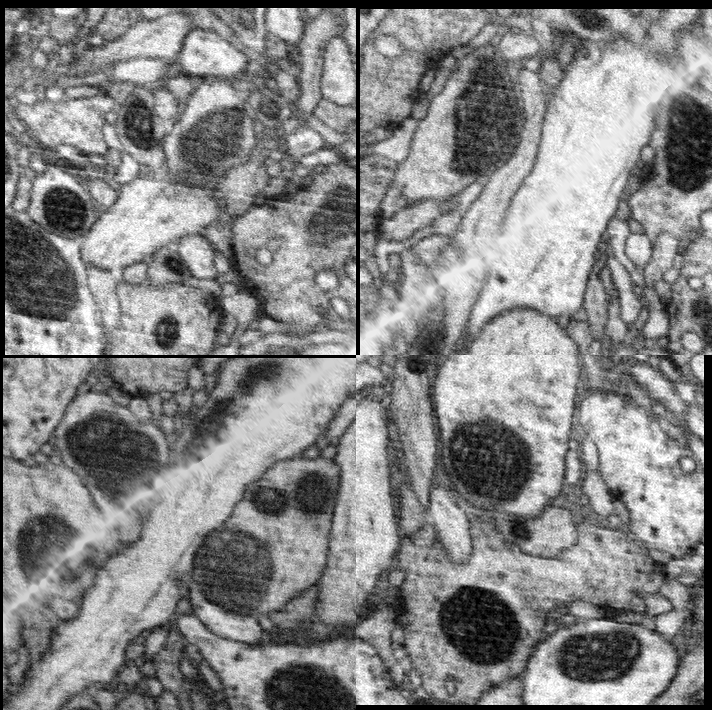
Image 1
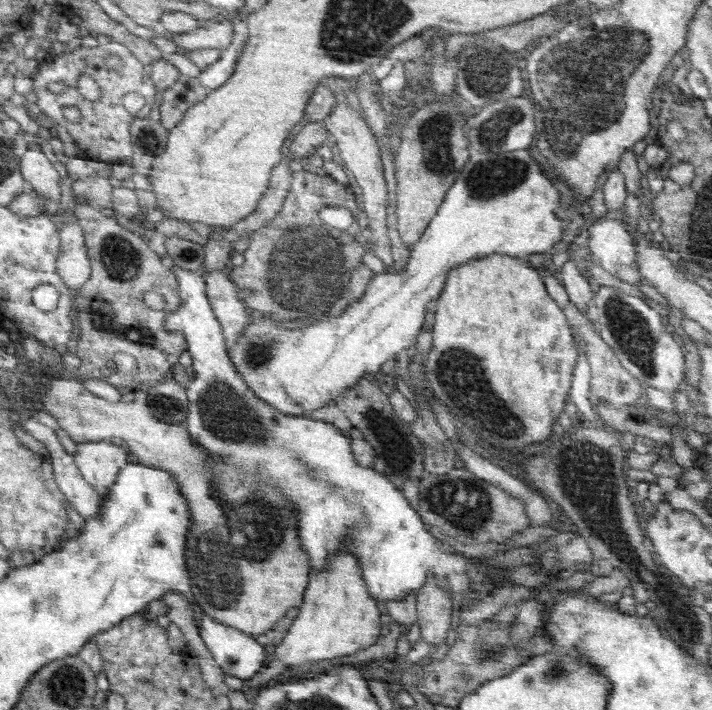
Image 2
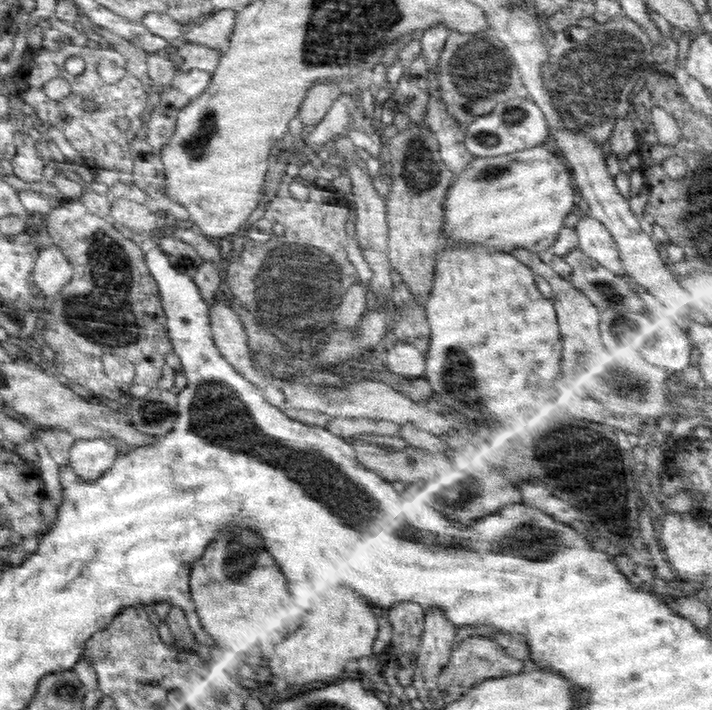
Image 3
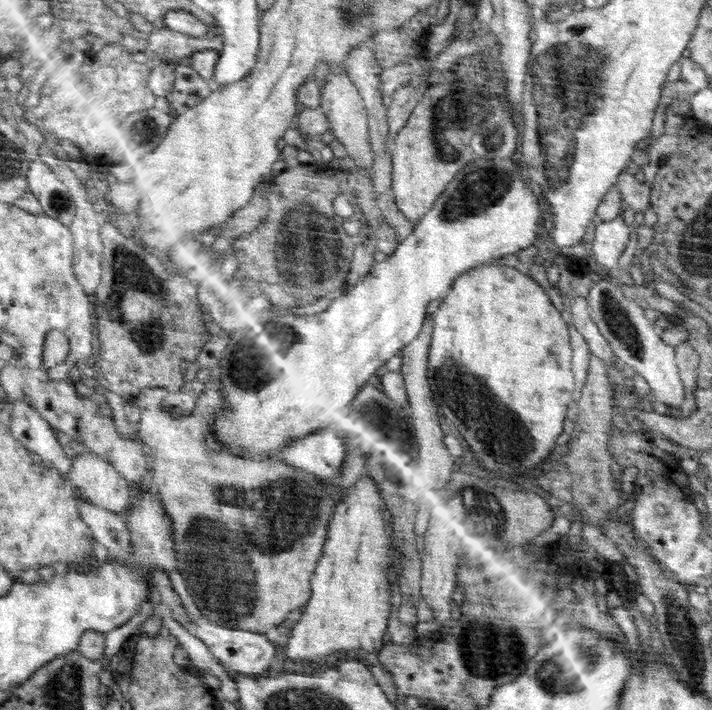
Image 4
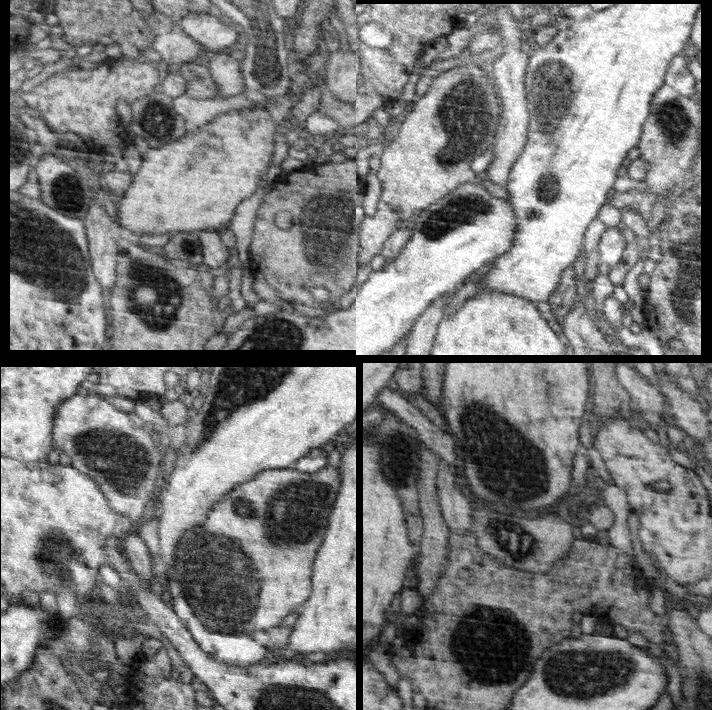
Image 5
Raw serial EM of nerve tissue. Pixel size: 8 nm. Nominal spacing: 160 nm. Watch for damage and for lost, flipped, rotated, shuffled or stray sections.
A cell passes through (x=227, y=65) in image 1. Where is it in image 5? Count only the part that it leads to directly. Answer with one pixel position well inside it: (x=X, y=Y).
(x=216, y=38)

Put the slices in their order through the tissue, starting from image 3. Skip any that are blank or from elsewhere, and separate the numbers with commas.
3, 2, 4, 5, 1

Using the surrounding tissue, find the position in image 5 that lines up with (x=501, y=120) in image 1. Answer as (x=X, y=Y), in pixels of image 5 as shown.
(x=491, y=111)

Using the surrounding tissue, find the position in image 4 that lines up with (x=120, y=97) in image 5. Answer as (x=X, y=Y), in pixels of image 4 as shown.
(x=104, y=100)

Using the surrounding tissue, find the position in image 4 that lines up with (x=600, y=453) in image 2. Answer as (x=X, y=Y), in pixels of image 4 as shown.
(x=596, y=448)

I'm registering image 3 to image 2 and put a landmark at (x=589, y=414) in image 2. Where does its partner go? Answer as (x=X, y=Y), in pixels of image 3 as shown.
(x=595, y=408)

